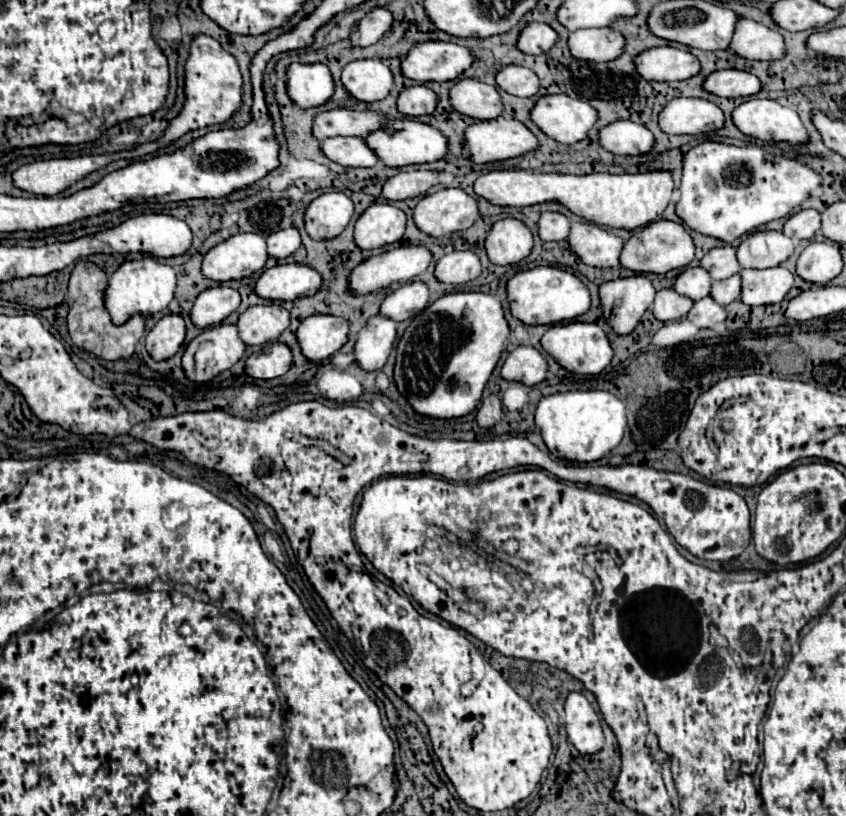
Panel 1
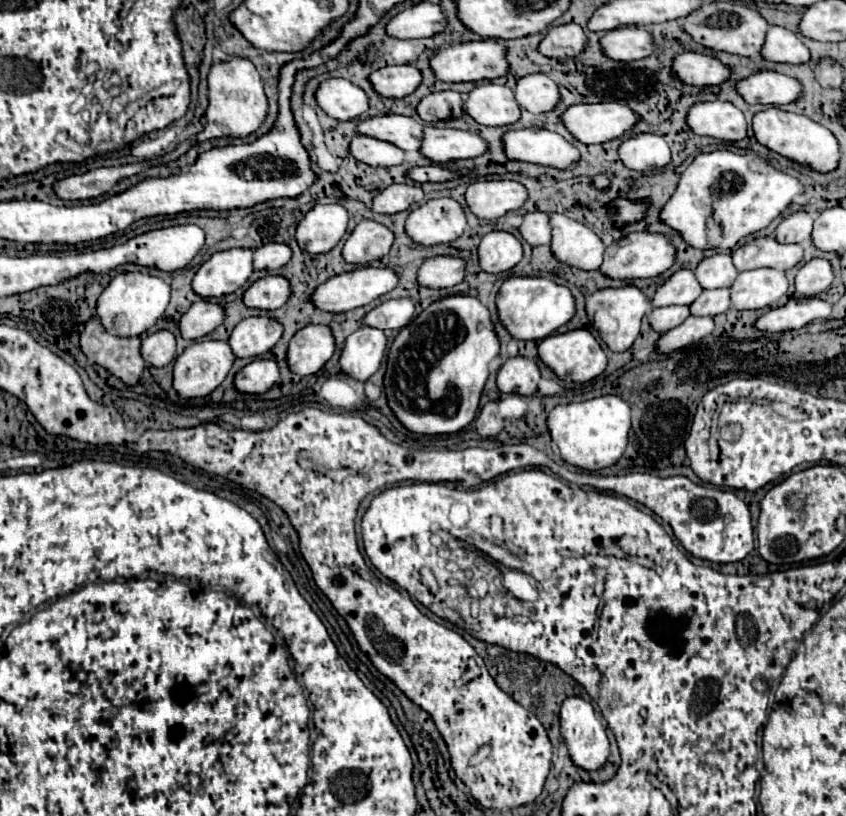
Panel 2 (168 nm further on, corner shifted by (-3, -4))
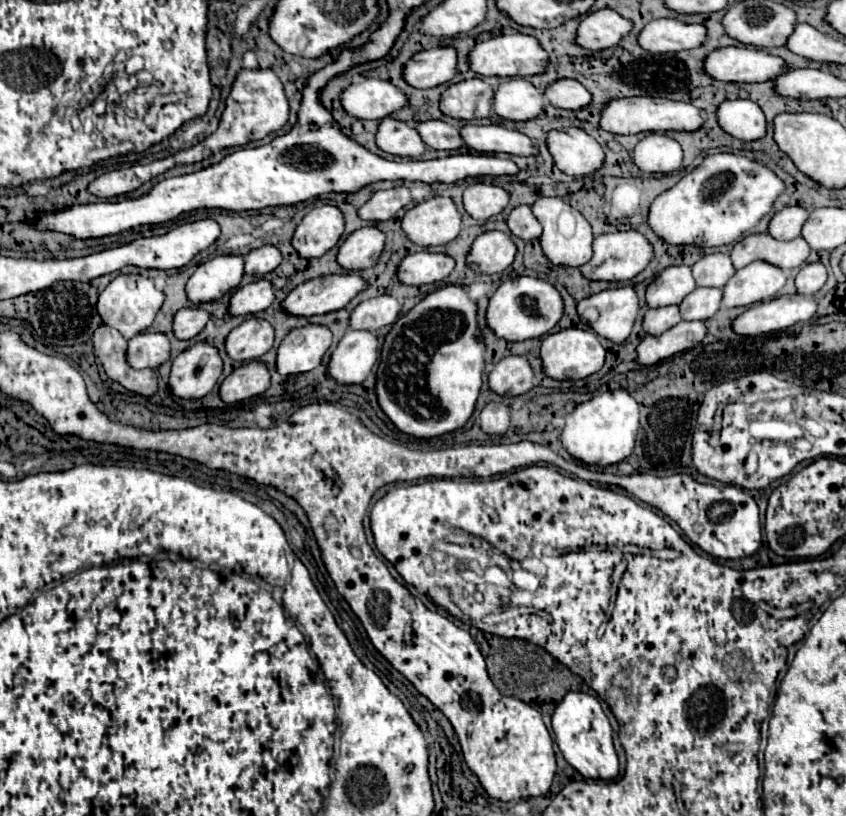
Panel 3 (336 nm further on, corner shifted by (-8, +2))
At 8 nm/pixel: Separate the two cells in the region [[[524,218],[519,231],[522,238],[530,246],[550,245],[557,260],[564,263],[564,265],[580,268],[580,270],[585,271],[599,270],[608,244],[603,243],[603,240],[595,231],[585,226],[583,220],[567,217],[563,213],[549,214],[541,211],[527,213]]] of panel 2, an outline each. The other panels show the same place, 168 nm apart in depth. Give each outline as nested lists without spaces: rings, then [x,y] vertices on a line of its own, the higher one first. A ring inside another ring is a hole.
[[[536,211],[527,213],[519,227],[520,235],[530,246],[550,245],[553,226],[549,213]]]
[[[551,213],[550,217],[551,226],[553,226],[554,229],[554,231],[552,231],[550,247],[557,257],[557,260],[564,263],[564,265],[580,268],[580,270],[599,270],[603,263],[604,252],[606,252],[608,244],[603,243],[603,240],[595,231],[585,226],[583,220],[567,217],[566,215],[563,215],[563,213]]]

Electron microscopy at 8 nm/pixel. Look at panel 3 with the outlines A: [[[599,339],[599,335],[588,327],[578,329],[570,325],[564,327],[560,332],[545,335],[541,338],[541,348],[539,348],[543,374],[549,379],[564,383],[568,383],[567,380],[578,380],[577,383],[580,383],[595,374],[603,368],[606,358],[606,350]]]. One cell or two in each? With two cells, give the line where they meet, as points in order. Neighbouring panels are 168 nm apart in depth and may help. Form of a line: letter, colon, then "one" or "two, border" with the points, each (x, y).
A: one

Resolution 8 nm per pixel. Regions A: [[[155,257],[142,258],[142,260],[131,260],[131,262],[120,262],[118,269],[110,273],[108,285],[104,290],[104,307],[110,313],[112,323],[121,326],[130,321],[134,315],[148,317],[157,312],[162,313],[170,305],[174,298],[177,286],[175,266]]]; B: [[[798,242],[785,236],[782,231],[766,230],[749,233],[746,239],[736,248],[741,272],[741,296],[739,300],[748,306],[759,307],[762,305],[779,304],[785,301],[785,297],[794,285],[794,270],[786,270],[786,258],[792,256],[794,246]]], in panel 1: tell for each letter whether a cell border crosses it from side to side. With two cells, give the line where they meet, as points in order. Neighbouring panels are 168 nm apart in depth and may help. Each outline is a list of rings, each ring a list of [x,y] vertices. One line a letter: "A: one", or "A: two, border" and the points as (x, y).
A: one
B: two, border (783, 265), (762, 268), (741, 269)

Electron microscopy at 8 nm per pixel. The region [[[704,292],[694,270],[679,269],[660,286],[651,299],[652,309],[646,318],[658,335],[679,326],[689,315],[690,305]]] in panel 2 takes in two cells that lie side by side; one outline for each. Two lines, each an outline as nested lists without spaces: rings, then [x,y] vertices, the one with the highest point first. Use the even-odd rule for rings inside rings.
[[[679,269],[660,286],[651,299],[652,307],[690,306],[704,292],[694,270]]]
[[[671,305],[652,307],[646,318],[653,331],[657,331],[660,336],[679,326],[689,315],[691,315],[690,306]]]

